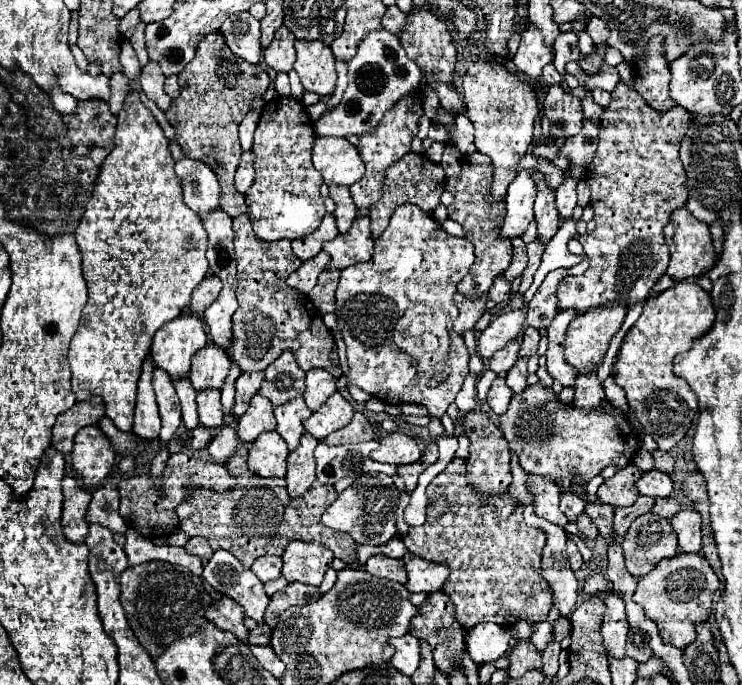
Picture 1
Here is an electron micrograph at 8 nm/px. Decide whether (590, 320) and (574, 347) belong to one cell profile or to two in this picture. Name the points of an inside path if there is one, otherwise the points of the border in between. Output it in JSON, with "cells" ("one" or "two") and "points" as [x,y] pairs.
{"cells":"one","points":[[583,334]]}

